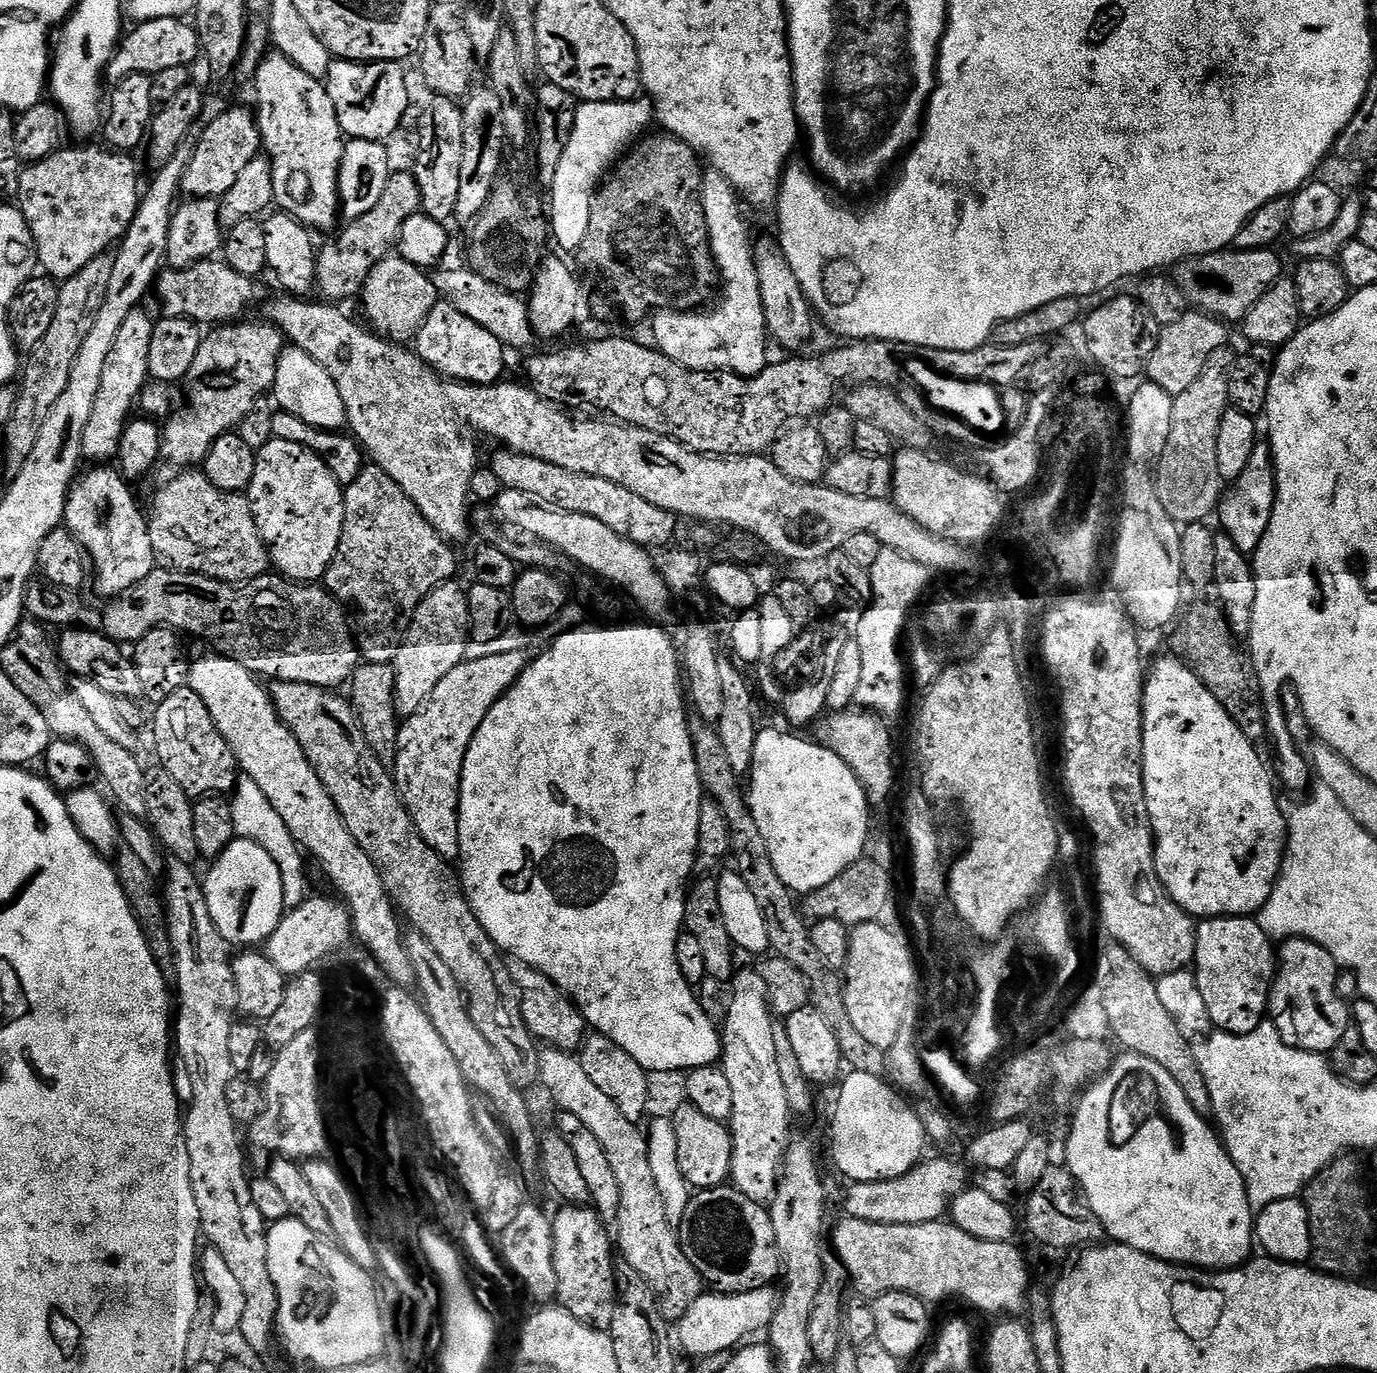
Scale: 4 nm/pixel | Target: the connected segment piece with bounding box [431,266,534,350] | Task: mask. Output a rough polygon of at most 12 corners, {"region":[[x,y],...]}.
{"region":[[467,266],[431,273],[437,297],[505,349],[531,346],[529,305]]}

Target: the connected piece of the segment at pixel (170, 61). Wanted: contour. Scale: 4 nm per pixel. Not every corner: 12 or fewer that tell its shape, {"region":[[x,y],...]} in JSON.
{"region":[[179,16],[142,20],[116,45],[109,85],[201,59]]}

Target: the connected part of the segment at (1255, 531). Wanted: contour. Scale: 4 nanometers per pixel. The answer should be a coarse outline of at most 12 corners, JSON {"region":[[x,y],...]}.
{"region":[[1258,442],[1223,489],[1219,531],[1255,554],[1270,526],[1276,465]]}

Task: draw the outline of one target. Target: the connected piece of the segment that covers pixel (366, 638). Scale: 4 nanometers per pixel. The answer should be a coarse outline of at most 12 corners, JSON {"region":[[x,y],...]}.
{"region":[[386,470],[346,485],[322,584],[395,661],[455,547]]}

